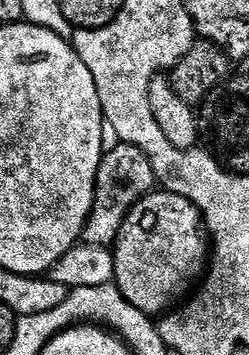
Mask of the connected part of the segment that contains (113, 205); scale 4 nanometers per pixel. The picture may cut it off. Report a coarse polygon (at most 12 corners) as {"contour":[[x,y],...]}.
{"contour":[[117,142],[98,165],[82,242],[111,248],[157,190],[140,149]]}

